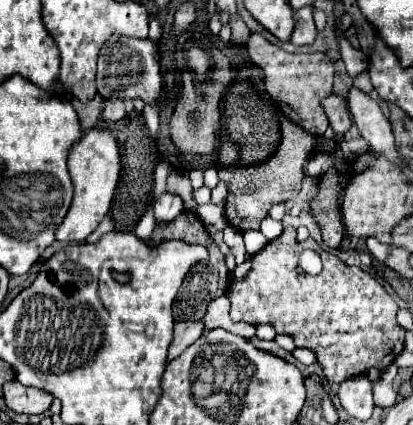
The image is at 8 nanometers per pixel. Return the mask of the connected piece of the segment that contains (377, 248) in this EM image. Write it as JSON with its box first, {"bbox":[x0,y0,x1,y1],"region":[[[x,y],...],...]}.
{"bbox":[366,237,390,263],"region":[[[369,237],[366,240],[367,250],[371,255],[381,263],[385,263],[385,259],[389,256],[390,248],[382,244],[374,237]]]}

